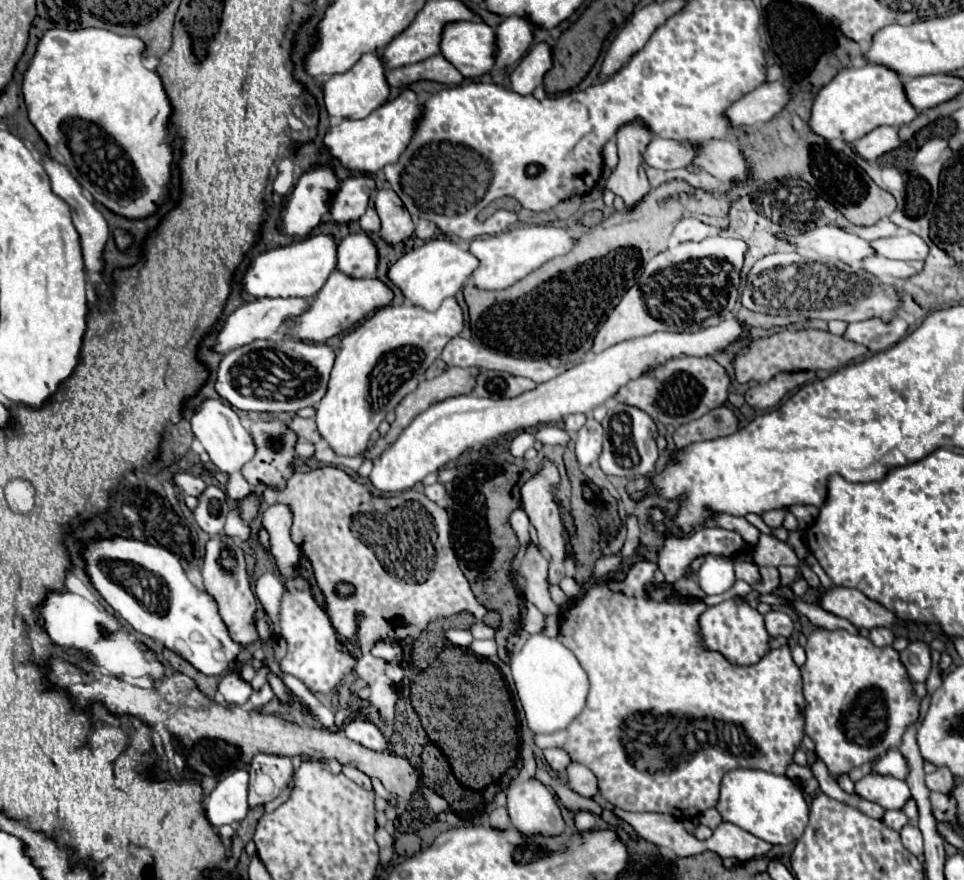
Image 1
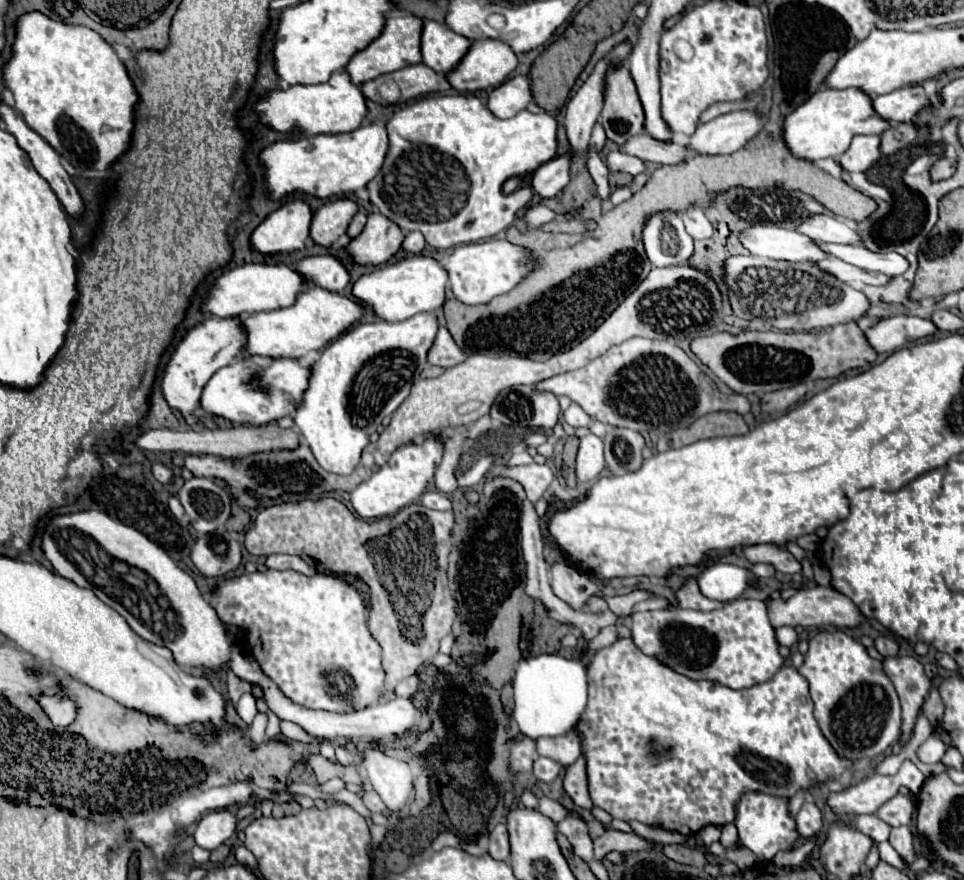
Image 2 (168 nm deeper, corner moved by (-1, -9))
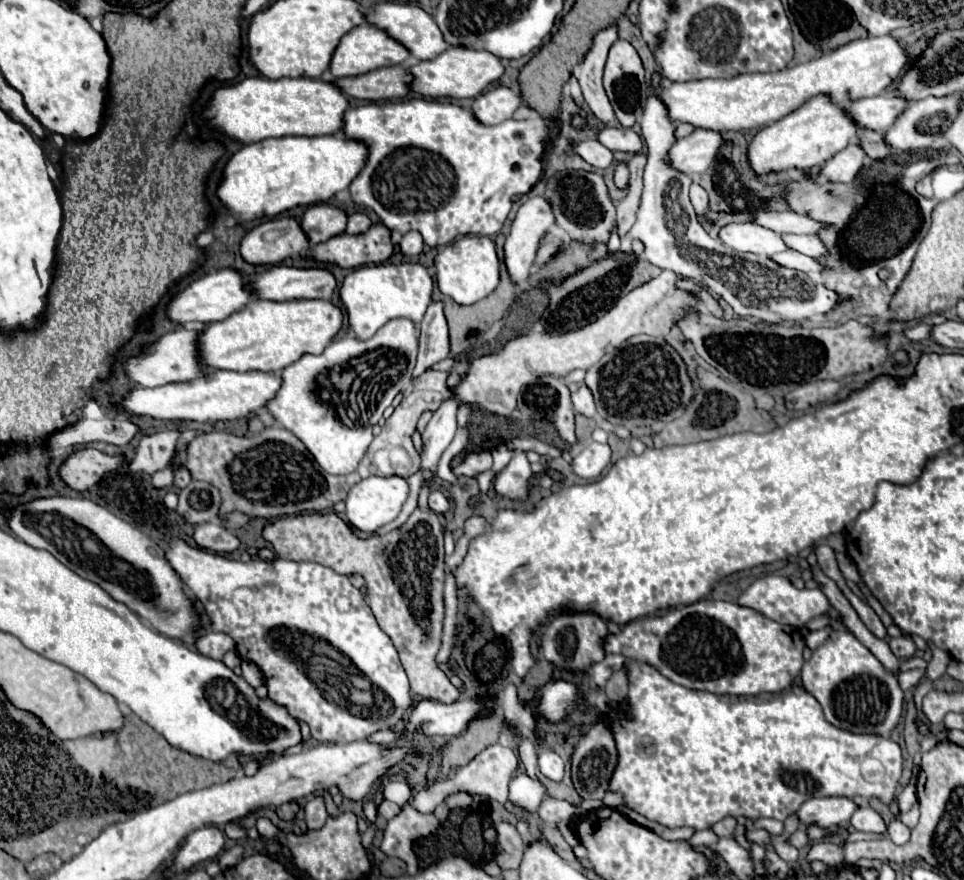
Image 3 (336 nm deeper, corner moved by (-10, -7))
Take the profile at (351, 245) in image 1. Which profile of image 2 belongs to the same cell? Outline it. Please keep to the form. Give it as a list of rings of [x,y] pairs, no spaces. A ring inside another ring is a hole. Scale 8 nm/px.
[[[335,255],[305,257],[299,263],[295,263],[295,267],[297,271],[301,271],[301,275],[305,275],[305,279],[309,279],[309,283],[321,285],[341,295],[351,295],[349,271]]]

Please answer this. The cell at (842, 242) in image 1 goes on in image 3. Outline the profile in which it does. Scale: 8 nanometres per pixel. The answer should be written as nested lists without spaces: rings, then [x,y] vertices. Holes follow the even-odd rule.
[[[730,223],[724,225],[718,233],[720,241],[740,253],[756,253],[756,255],[774,255],[784,251],[786,245],[780,233],[758,227],[754,223]]]

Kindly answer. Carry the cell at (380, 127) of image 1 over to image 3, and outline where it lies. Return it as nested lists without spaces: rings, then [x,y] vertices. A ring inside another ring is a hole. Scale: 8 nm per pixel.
[[[342,135],[264,139],[242,147],[228,159],[228,163],[222,169],[222,179],[218,183],[216,195],[222,201],[222,205],[228,209],[228,215],[238,217],[238,223],[260,219],[260,217],[276,217],[300,205],[324,203],[336,191],[348,189],[350,181],[358,175],[358,169],[362,169],[362,161],[366,161],[366,147],[358,145],[358,141],[346,141]]]

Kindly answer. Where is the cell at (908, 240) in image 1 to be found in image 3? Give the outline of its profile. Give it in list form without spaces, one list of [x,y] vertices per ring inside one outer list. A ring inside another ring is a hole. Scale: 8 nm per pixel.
[[[784,233],[782,235],[784,243],[802,253],[802,255],[810,255],[810,257],[824,257],[826,255],[826,247],[822,245],[822,241],[816,235],[792,235],[792,233]]]

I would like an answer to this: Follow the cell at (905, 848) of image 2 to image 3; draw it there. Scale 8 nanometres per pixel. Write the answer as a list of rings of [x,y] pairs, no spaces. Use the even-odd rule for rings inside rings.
[[[894,819],[894,821],[888,823],[888,837],[890,837],[896,845],[904,845],[904,843],[910,839],[910,829],[908,829],[902,821]]]

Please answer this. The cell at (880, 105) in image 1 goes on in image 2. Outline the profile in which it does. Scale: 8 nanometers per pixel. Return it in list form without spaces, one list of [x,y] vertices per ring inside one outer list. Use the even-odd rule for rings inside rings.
[[[855,87],[849,89],[821,89],[813,93],[801,107],[797,107],[789,119],[785,119],[785,141],[793,155],[819,161],[825,157],[839,157],[843,155],[851,139],[855,135],[871,135],[883,133],[891,127],[891,121],[877,115],[871,97]]]

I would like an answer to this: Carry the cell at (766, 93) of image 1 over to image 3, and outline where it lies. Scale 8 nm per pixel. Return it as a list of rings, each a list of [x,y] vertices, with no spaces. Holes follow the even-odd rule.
[[[694,129],[692,135],[678,139],[668,155],[666,161],[672,169],[680,173],[702,173],[706,171],[706,165],[714,161],[714,153],[718,153],[718,145],[722,145],[720,133],[710,133],[708,129]]]

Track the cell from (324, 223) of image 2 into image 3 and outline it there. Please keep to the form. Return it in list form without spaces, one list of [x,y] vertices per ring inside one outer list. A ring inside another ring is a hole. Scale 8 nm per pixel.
[[[320,203],[320,205],[310,205],[304,215],[300,217],[302,231],[310,239],[312,245],[328,241],[334,235],[344,233],[346,229],[346,213],[334,205]]]

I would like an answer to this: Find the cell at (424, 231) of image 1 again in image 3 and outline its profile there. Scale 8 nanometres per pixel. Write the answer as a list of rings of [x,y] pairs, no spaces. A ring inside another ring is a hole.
[[[410,231],[410,233],[406,233],[406,235],[402,237],[402,241],[400,241],[400,251],[402,251],[404,255],[412,255],[412,257],[414,257],[414,255],[420,255],[420,253],[422,253],[422,245],[424,245],[422,235]]]

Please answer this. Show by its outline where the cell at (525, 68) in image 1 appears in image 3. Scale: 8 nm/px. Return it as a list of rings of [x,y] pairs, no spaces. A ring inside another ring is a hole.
[[[496,87],[478,95],[470,105],[470,111],[482,125],[496,125],[510,119],[518,105],[522,105],[518,93],[512,93],[506,87]]]

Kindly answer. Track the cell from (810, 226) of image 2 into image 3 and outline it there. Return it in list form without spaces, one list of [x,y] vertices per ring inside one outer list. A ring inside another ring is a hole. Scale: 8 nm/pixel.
[[[760,211],[750,219],[754,225],[778,231],[778,233],[812,233],[816,235],[822,223],[812,221],[806,215],[790,213],[790,211]]]

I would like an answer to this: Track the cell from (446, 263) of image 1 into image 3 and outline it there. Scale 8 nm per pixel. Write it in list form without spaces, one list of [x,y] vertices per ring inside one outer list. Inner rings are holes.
[[[384,263],[384,265],[364,265],[350,271],[344,277],[338,295],[348,319],[350,333],[356,339],[364,341],[370,339],[390,319],[406,317],[412,323],[420,323],[426,307],[432,301],[432,289],[434,279],[430,277],[426,267],[418,263],[400,263],[400,265]]]

